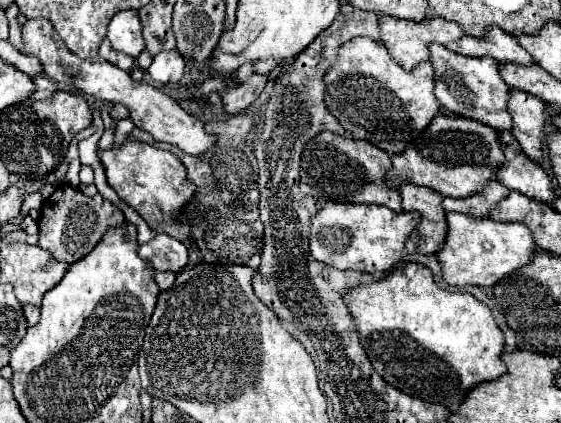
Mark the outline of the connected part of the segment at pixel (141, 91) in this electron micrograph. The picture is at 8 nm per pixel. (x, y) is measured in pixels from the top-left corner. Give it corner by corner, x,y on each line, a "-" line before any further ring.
45,18
25,22
25,26
23,26
23,46
19,48
19,52
23,52
25,56
39,58
39,62
43,66
43,74
47,78
55,80
61,86
67,86
71,90
89,94
97,100
105,100
105,102
111,102
111,104
125,104
131,112
131,120
135,120
135,126
151,132
153,138
159,140
159,142
175,144
183,152
193,154
193,156
199,156
201,152
211,148
211,144
215,144
215,136
207,134
203,130
203,122
199,118
191,116
189,112
185,112
163,90
159,90
151,84
145,84
145,82
135,82
125,70
115,68
107,60
99,60
99,58
81,60
75,54
71,54
65,48
63,40
57,36
53,24
47,22

